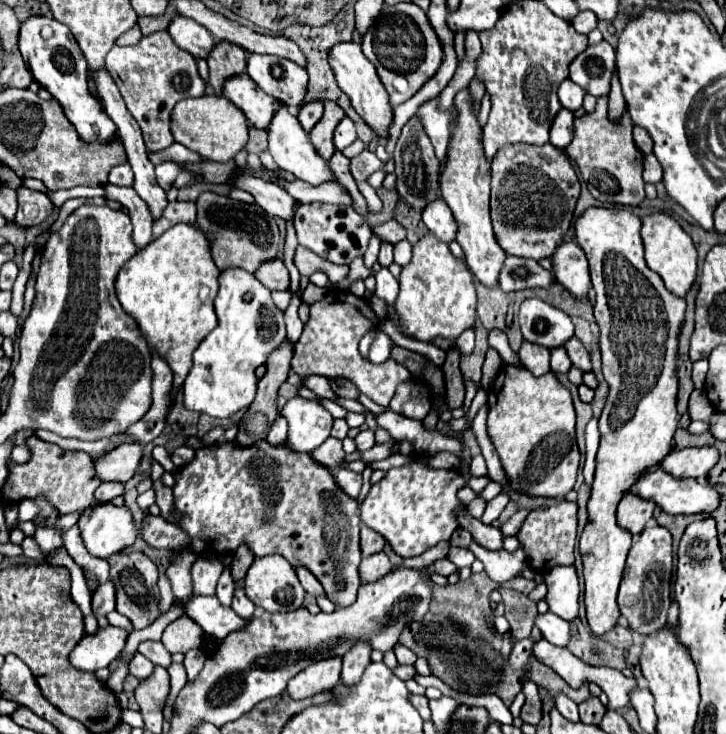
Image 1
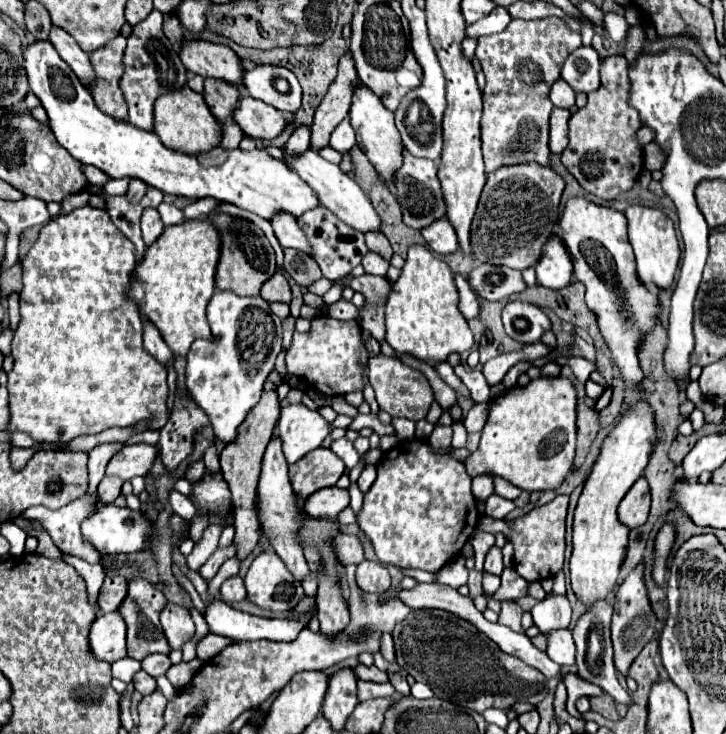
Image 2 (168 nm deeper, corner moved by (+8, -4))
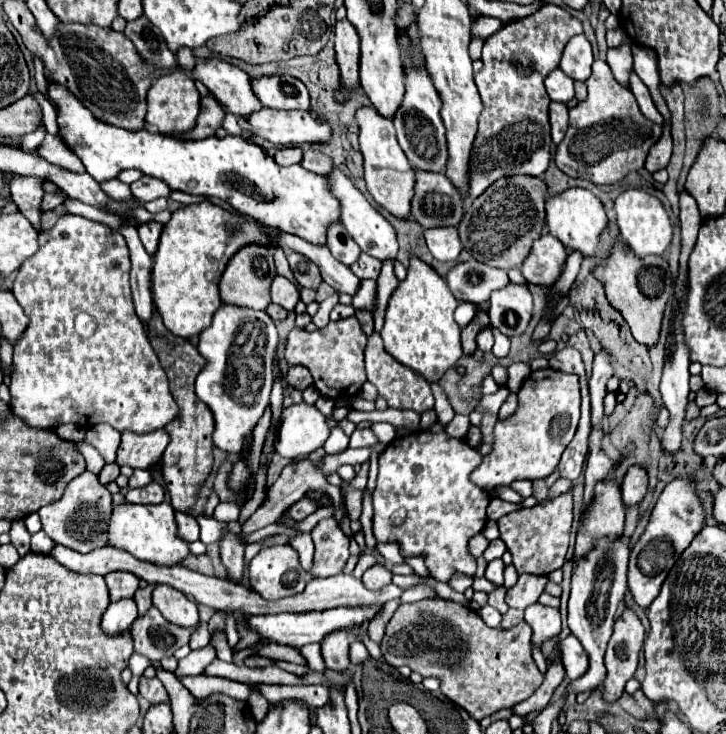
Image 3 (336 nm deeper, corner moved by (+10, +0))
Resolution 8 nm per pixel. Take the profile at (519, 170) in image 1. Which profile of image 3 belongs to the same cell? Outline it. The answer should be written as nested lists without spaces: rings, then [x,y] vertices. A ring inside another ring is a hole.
[[[512,175],[500,177],[490,189],[476,197],[458,225],[464,249],[480,263],[498,269],[518,269],[530,253],[532,243],[542,235],[546,225],[548,185],[540,177]]]

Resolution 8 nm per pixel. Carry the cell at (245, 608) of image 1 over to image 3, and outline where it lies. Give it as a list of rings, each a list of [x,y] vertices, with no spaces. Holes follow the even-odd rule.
[[[228,533],[222,537],[220,541],[220,555],[222,555],[222,563],[226,565],[228,577],[232,581],[242,583],[242,575],[244,575],[244,545],[238,541],[236,535]]]

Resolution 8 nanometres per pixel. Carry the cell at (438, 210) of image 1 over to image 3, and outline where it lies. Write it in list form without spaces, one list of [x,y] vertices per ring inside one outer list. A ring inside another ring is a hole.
[[[432,227],[424,231],[424,239],[428,243],[430,253],[438,261],[456,261],[462,251],[462,243],[458,239],[456,227]]]

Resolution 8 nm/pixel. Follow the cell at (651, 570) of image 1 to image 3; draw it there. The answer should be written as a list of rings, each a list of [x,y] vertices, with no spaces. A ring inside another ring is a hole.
[[[626,607],[622,615],[614,623],[614,633],[608,643],[606,651],[606,681],[602,685],[604,699],[616,701],[626,681],[634,675],[638,667],[638,655],[644,641],[644,625],[638,619],[638,615]]]

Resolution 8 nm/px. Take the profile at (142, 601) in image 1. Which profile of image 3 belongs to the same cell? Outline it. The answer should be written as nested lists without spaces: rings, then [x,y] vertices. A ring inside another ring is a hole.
[[[150,607],[146,615],[140,615],[140,617],[132,623],[130,635],[132,635],[132,641],[134,641],[134,653],[140,653],[140,655],[148,657],[150,661],[160,661],[162,657],[170,657],[178,647],[186,645],[192,631],[194,631],[194,629],[182,629],[182,627],[170,625],[170,623],[158,613],[156,607]]]

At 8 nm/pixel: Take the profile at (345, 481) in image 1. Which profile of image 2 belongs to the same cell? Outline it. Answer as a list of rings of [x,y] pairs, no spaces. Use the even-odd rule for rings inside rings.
[[[328,487],[328,489],[320,489],[320,493],[312,493],[312,497],[308,497],[304,501],[302,511],[308,517],[320,519],[320,517],[336,517],[344,507],[348,507],[350,503],[350,495],[344,489]]]

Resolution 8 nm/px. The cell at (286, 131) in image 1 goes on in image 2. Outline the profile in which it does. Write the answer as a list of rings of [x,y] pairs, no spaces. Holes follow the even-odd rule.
[[[308,149],[306,153],[302,155],[296,155],[296,157],[286,157],[284,155],[284,161],[290,169],[294,169],[318,195],[320,203],[330,209],[336,217],[340,217],[340,221],[344,221],[348,227],[360,231],[360,233],[370,233],[370,231],[380,231],[382,227],[382,219],[378,217],[378,213],[374,211],[370,199],[366,197],[366,193],[360,189],[360,185],[354,181],[352,175],[344,173],[338,165],[322,159],[316,151]]]

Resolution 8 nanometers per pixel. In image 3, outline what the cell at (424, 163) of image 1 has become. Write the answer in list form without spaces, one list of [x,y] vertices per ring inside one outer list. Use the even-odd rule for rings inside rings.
[[[418,169],[410,215],[424,229],[458,225],[464,215],[464,201],[444,173]]]

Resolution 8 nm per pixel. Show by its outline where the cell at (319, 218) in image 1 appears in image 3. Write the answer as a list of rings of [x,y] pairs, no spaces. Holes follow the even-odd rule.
[[[330,223],[328,225],[326,245],[334,253],[334,257],[338,261],[342,261],[344,265],[352,265],[358,259],[358,255],[360,255],[358,243],[346,233],[342,223]]]

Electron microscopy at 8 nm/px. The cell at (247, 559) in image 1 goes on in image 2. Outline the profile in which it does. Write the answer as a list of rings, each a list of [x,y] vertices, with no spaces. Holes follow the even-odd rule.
[[[266,389],[260,403],[248,413],[246,421],[238,429],[238,437],[232,445],[226,445],[222,455],[220,455],[220,465],[222,465],[222,477],[230,487],[232,493],[232,511],[234,511],[234,527],[236,527],[236,537],[234,543],[238,547],[238,559],[244,561],[252,549],[258,545],[260,539],[260,521],[258,521],[258,511],[256,511],[256,487],[260,479],[260,465],[262,465],[262,455],[264,449],[272,437],[272,429],[278,421],[280,405],[276,399],[274,389]]]

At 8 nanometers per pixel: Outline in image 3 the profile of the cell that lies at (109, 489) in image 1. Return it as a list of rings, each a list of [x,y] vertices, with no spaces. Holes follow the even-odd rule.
[[[112,463],[112,465],[104,465],[98,477],[100,477],[100,483],[102,483],[102,485],[108,485],[108,483],[116,481],[118,475],[120,475],[120,467],[118,467],[116,463]]]

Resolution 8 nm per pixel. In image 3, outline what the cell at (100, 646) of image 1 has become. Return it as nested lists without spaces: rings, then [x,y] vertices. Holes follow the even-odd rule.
[[[122,599],[118,603],[110,603],[102,615],[100,629],[110,637],[118,637],[124,631],[128,631],[128,627],[136,617],[138,617],[138,609],[134,599]]]

